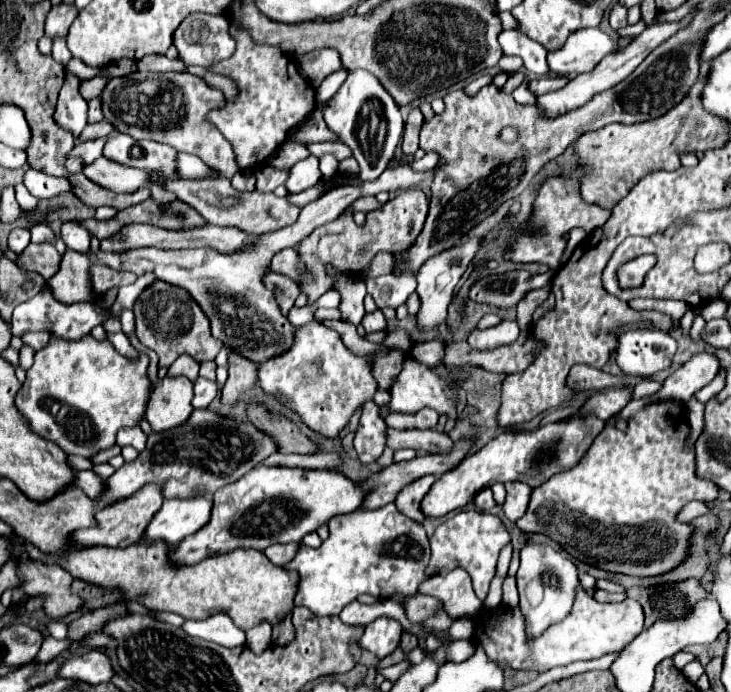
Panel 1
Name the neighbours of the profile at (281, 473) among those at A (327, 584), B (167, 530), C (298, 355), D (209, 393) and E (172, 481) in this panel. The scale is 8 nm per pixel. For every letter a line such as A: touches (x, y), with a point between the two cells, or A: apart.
A: touches (342, 514)
B: touches (199, 528)
C: apart
D: apart
E: touches (238, 479)

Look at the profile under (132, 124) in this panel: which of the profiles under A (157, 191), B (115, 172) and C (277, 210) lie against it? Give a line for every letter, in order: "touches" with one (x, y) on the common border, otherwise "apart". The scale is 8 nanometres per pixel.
A: apart
B: apart
C: touches (225, 176)

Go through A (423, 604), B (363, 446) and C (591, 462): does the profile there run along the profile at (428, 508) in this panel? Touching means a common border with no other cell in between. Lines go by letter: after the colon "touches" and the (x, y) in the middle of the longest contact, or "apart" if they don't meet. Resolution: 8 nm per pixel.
A: apart
B: apart
C: touches (575, 464)

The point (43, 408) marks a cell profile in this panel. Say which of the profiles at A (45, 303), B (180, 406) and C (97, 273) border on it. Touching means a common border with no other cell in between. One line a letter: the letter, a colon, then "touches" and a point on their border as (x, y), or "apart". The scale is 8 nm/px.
A: touches (68, 339)
B: touches (145, 405)
C: apart

